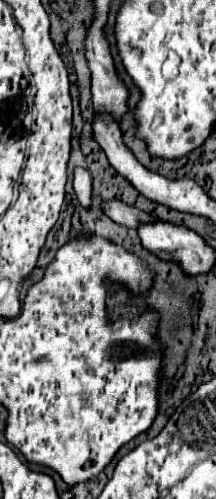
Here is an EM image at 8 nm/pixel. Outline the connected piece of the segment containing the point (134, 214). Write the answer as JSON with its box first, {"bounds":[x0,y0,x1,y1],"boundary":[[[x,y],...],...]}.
{"bounds":[100,200,154,228],"boundary":[[[122,200],[102,202],[100,208],[116,224],[122,224],[122,226],[128,226],[128,228],[138,228],[138,220],[142,220],[142,222],[152,222],[154,220],[150,214],[146,214],[146,212],[134,208],[134,206],[128,206]]]}

